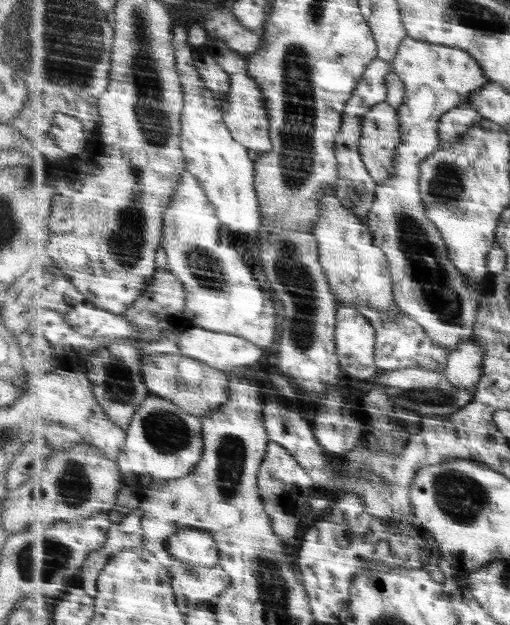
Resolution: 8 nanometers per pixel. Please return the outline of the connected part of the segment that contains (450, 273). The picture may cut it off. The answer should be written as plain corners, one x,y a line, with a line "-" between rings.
407,37
399,49
398,56
391,62
398,77
401,77
405,85
405,101
399,108
401,115
401,129
403,129
402,143
397,148
397,174
393,174
389,180
379,182
377,186
377,199
371,213
369,226
375,235
379,247
386,250
391,261
391,273
395,281
395,297
399,307
409,314
415,321
421,323
428,335
438,345
443,345
452,353
461,343
466,343
475,337
478,315
481,312
479,303
483,290
473,287
465,273
461,272
451,260
449,244
443,238
443,232
439,226
427,214
425,200
423,200
422,165
429,155
437,152
441,147
442,135
439,131
441,119
452,109
469,102
473,91
481,91
485,85
491,83
485,68
481,62
469,53
468,50
451,47
443,44
434,44
414,37

